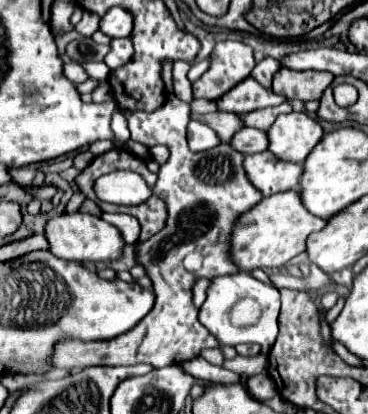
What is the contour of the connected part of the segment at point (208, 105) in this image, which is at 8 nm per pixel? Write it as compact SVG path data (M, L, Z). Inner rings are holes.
M192 100L192 112L200 112L200 114L208 114L208 112L220 112L218 104L214 100Z

